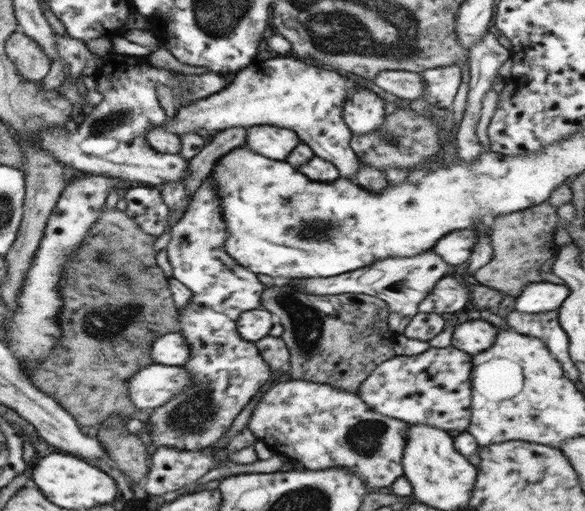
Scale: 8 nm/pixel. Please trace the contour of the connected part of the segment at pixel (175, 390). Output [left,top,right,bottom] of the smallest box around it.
[128,364,192,409]

